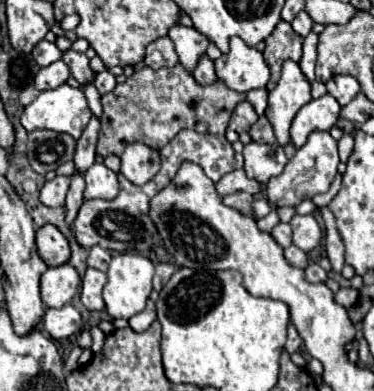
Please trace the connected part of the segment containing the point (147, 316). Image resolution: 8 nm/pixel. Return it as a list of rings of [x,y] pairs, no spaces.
[[[149,299],[147,301],[147,307],[141,311],[141,313],[137,313],[137,315],[133,315],[131,319],[129,319],[129,325],[131,325],[131,329],[133,331],[137,331],[137,333],[141,333],[141,331],[145,331],[145,329],[149,329],[149,325],[155,321],[155,303]]]

